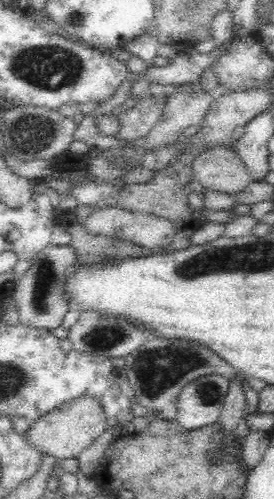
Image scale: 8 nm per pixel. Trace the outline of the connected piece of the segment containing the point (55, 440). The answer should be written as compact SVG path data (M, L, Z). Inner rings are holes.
M77 397L75 401L59 405L51 413L33 421L31 427L25 431L25 437L31 443L31 447L37 449L41 455L51 455L57 461L63 461L63 459L77 459L83 449L87 449L93 441L97 441L105 433L105 429L107 429L107 417L103 415L99 399Z

